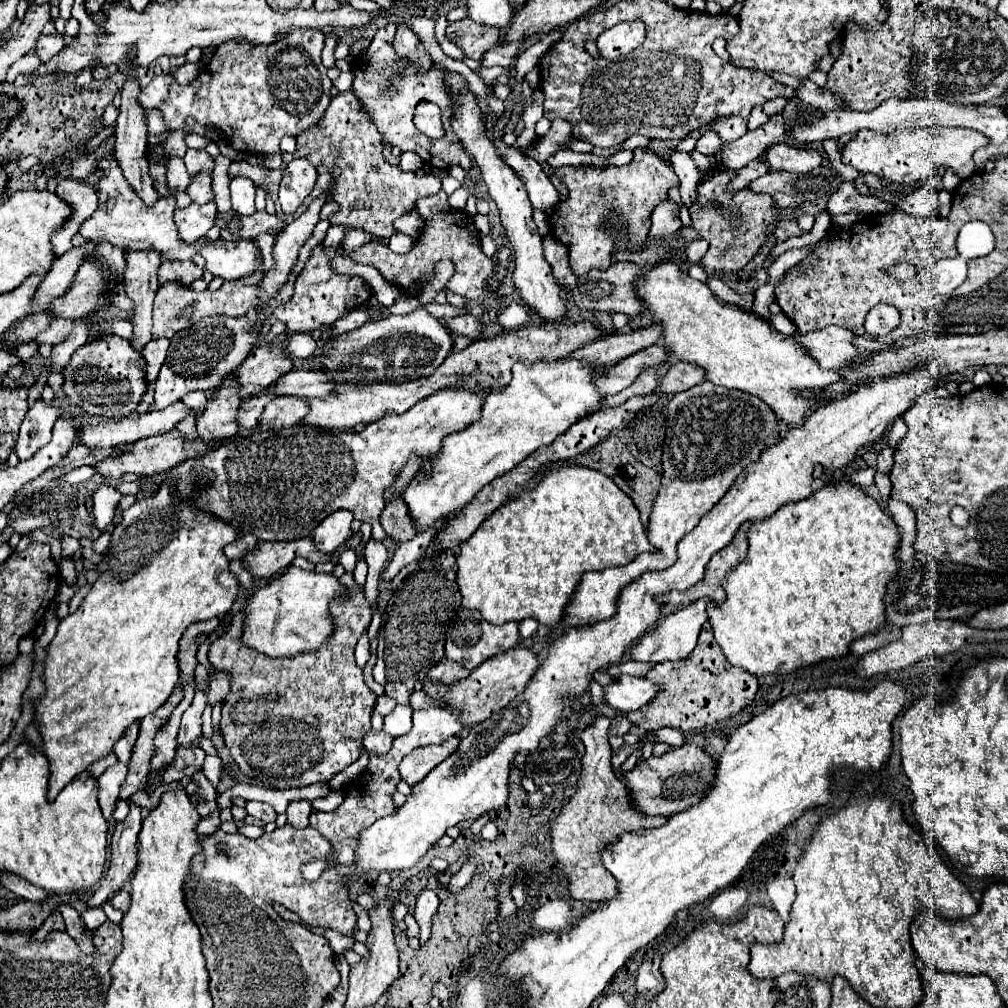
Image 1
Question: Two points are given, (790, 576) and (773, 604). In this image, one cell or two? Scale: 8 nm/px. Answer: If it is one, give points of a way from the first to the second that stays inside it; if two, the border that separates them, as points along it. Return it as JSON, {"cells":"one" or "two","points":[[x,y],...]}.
{"cells":"one","points":[[779,580]]}

